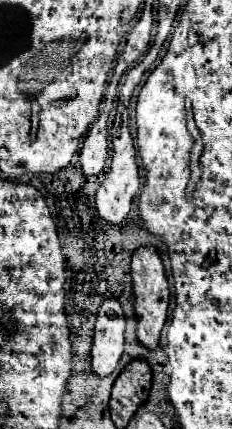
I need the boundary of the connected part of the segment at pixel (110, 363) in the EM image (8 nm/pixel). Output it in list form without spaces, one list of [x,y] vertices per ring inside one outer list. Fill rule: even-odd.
[[[110,297],[102,303],[92,341],[92,373],[98,377],[108,377],[116,369],[122,347],[124,347],[124,325],[126,317],[118,299]]]

